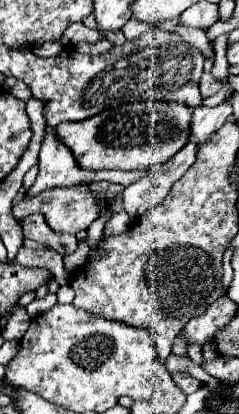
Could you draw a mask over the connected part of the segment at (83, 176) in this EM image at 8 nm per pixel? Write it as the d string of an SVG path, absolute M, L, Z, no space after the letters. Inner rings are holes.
M46 128L48 134L42 142L42 148L40 148L40 174L36 178L36 182L26 190L26 198L34 198L38 196L40 192L44 190L50 190L54 186L76 186L76 184L92 184L92 182L98 182L98 180L110 180L110 182L122 182L122 184L132 184L132 182L138 182L140 178L148 176L148 172L142 172L142 170L136 170L136 172L112 172L112 170L100 170L100 172L90 172L90 170L82 170L78 168L70 148L66 148L62 142L58 142L58 138L54 136L54 130L52 128Z

